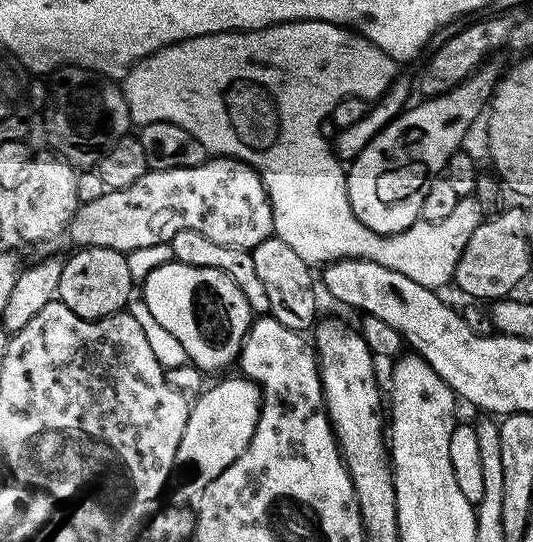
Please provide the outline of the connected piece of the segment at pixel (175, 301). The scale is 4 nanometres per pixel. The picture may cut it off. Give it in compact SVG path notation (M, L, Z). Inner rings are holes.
M174 260L165 262L145 277L139 289L139 297L144 301L147 311L155 315L155 320L170 335L175 335L175 339L179 339L186 358L190 362L194 361L201 369L225 369L232 361L234 364L241 356L241 344L255 320L253 309L247 303L247 295L239 291L235 279L231 279L231 275L227 275L222 269L191 267Z

